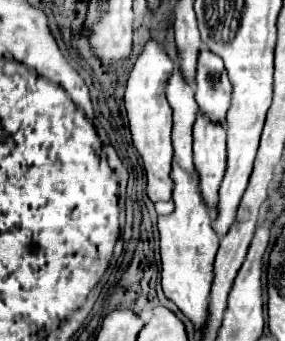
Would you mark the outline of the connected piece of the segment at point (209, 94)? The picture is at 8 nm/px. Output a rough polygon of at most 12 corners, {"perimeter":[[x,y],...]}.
{"perimeter":[[203,49],[195,99],[213,123],[225,123],[231,83],[221,57]]}

